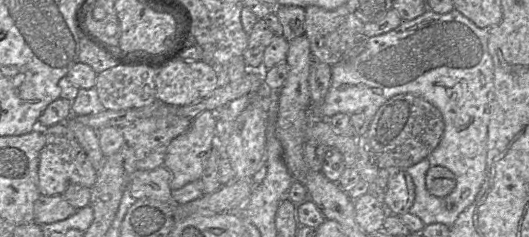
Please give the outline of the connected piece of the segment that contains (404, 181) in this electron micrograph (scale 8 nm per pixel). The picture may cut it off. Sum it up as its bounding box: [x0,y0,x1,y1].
[383,170,415,216]

